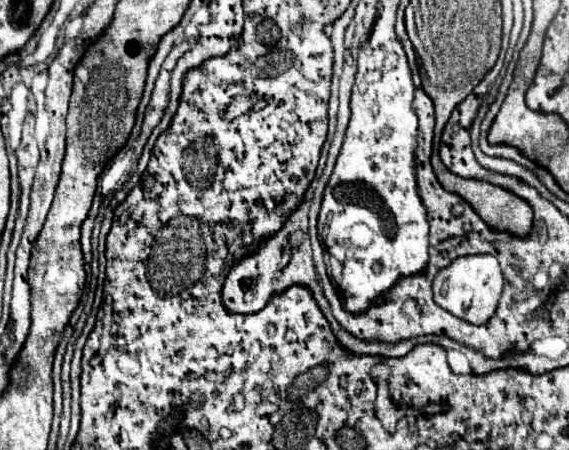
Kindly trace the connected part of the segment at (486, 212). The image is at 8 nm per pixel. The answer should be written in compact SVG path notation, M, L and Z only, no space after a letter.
M433 153L433 171L441 183L441 187L449 193L455 193L459 195L463 201L467 201L475 213L491 227L491 229L497 229L497 231L505 231L505 233L513 233L513 237L525 237L525 233L531 233L531 227L533 227L533 211L529 207L527 201L519 199L517 195L509 193L509 191L503 191L491 183L485 183L485 181L477 181L477 179L459 179L457 175L453 175L439 159L437 159L437 153Z

